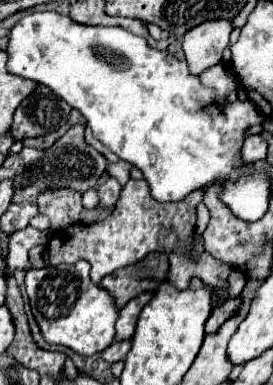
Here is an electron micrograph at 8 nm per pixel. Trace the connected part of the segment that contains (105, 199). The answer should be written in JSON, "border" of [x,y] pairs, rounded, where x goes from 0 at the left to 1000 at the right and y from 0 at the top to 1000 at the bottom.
{"border":[[[392,462],[363,483],[363,514],[370,514],[370,540],[414,540],[421,525],[436,519],[443,504],[443,478],[421,462]]]}

